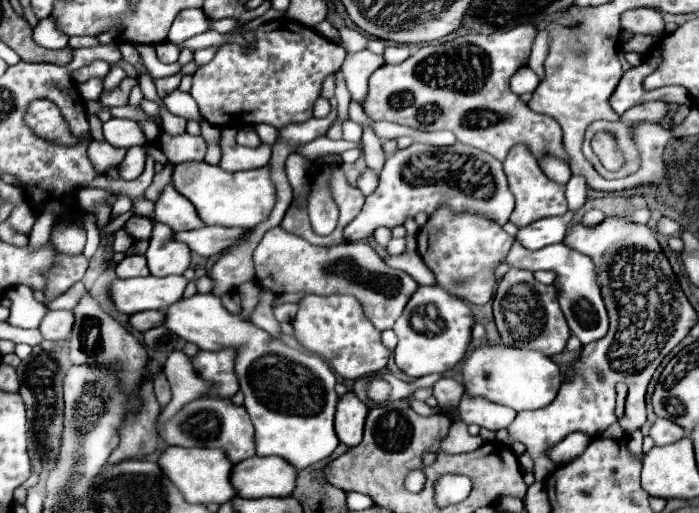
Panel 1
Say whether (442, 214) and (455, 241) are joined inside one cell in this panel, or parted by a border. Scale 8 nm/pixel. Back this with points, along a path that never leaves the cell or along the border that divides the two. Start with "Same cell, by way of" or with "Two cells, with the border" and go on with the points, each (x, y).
Same cell, by way of (448, 228)

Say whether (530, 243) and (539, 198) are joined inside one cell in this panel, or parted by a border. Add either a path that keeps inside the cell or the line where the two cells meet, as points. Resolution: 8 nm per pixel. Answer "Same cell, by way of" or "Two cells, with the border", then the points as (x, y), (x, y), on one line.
Two cells, with the border (519, 229), (525, 228), (542, 218), (566, 215), (569, 209)

